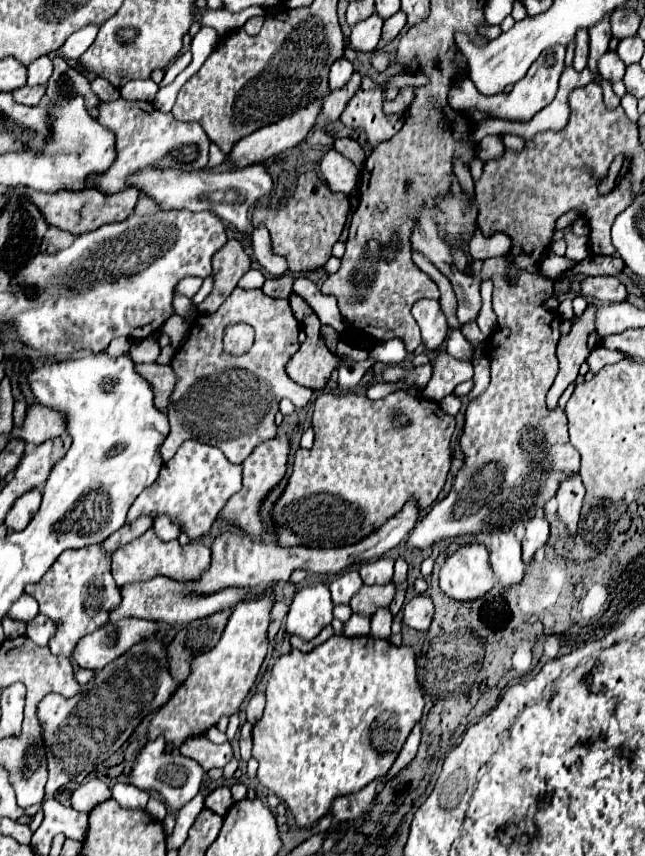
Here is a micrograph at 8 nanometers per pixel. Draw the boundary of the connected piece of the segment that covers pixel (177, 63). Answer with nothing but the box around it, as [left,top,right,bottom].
[159,50,191,88]

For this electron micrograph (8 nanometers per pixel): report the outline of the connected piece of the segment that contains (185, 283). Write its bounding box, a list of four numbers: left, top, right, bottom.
[177,276,203,298]

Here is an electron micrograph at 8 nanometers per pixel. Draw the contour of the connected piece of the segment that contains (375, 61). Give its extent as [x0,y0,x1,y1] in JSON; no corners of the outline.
[371,52,391,72]

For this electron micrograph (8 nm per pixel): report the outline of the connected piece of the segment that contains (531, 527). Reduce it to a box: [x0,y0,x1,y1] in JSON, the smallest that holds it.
[523,516,549,564]

